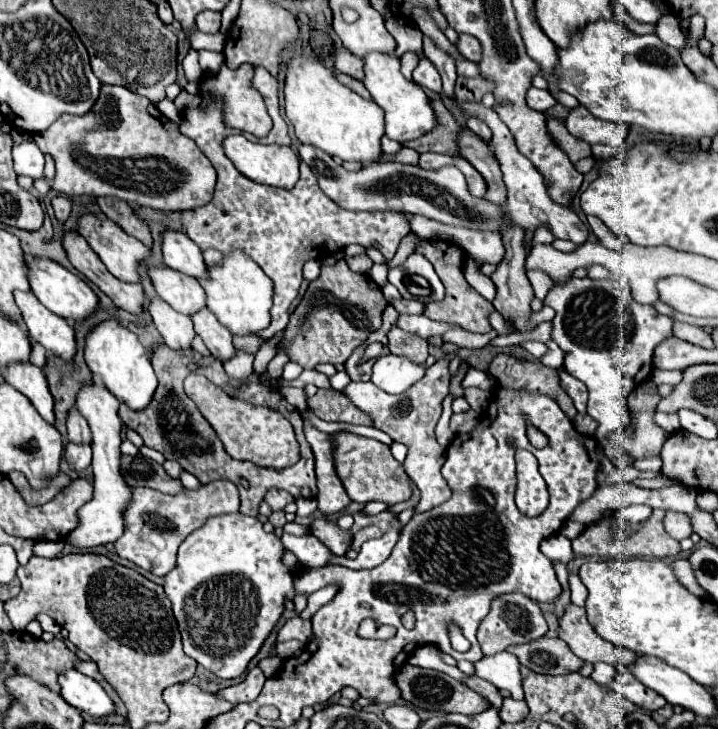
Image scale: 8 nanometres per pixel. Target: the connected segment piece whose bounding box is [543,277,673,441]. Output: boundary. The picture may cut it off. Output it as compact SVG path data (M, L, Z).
M571 277L565 285L555 285L547 293L543 303L555 309L551 339L555 339L555 343L565 353L565 361L563 361L565 371L587 385L587 389L589 389L587 413L597 421L597 429L595 429L593 437L597 441L603 441L611 433L617 433L629 425L629 411L625 405L625 397L639 383L645 383L647 379L651 379L653 351L659 343L673 337L673 319L657 313L657 309L653 305L637 303L631 297L631 287L625 283L617 283L613 279L595 281L589 277L585 277L585 279Z

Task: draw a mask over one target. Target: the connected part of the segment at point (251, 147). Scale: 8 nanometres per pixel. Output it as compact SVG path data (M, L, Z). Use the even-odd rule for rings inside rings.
M229 135L223 141L223 149L227 157L235 163L239 173L245 177L263 183L263 185L273 185L281 189L293 189L295 183L299 181L299 157L293 153L291 147L281 147L281 145L261 145L245 139L243 135Z

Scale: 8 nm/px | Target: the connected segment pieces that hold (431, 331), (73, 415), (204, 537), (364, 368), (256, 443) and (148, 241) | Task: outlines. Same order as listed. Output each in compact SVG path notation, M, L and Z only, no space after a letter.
M401 315L399 317L399 327L403 331L409 331L413 335L421 335L423 339L429 339L433 335L443 335L449 329L461 329L459 325L449 325L449 323L437 323L433 319L427 319L425 315Z
M73 409L67 415L67 431L69 431L69 441L77 445L91 445L91 431L83 415L79 415L77 409Z
M235 513L235 515L217 515L217 517L213 517L213 519L207 519L207 523L205 523L201 529L193 531L193 533L181 543L179 555L177 555L177 565L173 567L171 573L165 575L165 585L163 585L163 589L165 589L167 597L171 599L173 615L175 615L175 619L177 619L179 631L181 631L181 635L183 635L183 651L185 651L189 657L193 657L199 665L203 665L207 671L211 671L213 675L217 675L217 677L221 677L221 679L235 679L235 677L239 677L239 675L245 671L247 663L257 655L259 647L263 645L263 641L267 639L267 635L271 633L271 629L275 627L277 619L281 617L281 613L283 613L283 599L285 599L285 597L293 599L293 571L289 571L289 569L281 563L281 553L283 553L283 549L285 549L285 547L283 547L281 539L279 539L275 533L265 533L263 527L261 527L261 521L259 521L257 517L245 517L245 515L241 515L241 513Z
M363 347L355 349L355 353L353 353L353 355L347 359L347 363L345 363L347 373L349 373L349 377L351 377L353 381L369 381L369 379L371 379L371 367L373 367L375 359L369 359L369 361L365 361L365 363L359 363L361 357L363 357L363 353L365 353Z
M191 373L185 379L185 393L203 413L203 417L211 423L217 437L223 441L225 451L231 453L235 459L251 461L259 467L271 467L271 469L291 467L299 461L299 445L293 433L293 427L281 413L237 401L229 397L221 387L213 385L207 377L195 375L195 373Z
M97 199L97 203L103 209L103 213L113 223L117 223L127 235L139 239L147 247L153 247L153 237L151 237L149 227L145 223L139 223L139 219L135 219L135 215L131 215L131 207L125 201L121 201L121 199Z

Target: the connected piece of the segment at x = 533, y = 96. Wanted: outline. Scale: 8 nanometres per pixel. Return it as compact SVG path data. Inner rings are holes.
M531 87L531 89L527 91L527 105L529 105L531 109L535 109L535 111L545 113L545 111L551 109L555 103L557 103L557 101L551 99L551 95L549 95L547 91L543 91L543 89Z

